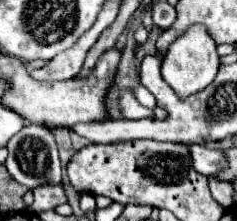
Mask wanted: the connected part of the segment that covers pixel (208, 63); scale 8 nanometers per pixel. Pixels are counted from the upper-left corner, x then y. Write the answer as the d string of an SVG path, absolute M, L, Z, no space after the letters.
M196 25L196 27L190 27L182 37L178 37L170 45L168 55L164 55L162 59L162 77L170 87L174 87L180 99L186 99L202 91L204 87L208 87L208 83L212 83L212 79L218 73L218 65L220 65L220 59L216 53L216 43L210 39L204 27Z

